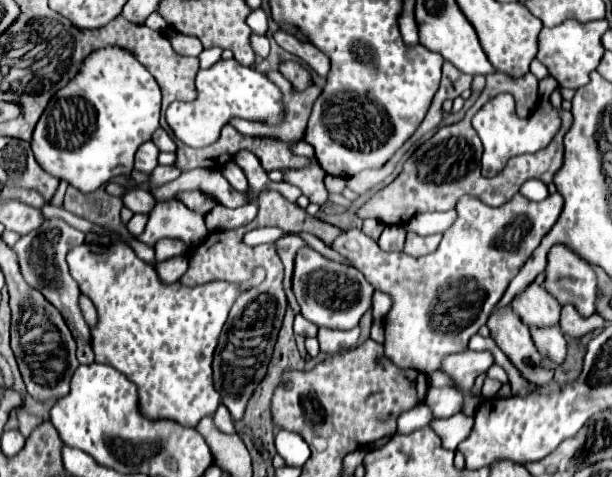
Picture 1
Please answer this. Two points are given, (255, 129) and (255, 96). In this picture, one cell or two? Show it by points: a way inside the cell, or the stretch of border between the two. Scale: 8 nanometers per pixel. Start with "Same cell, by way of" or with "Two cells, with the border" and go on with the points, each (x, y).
Two cells, with the border (230, 123), (232, 118), (243, 118), (252, 122), (261, 122), (268, 126), (279, 126), (284, 123), (286, 108), (284, 108), (282, 92), (264, 73)

